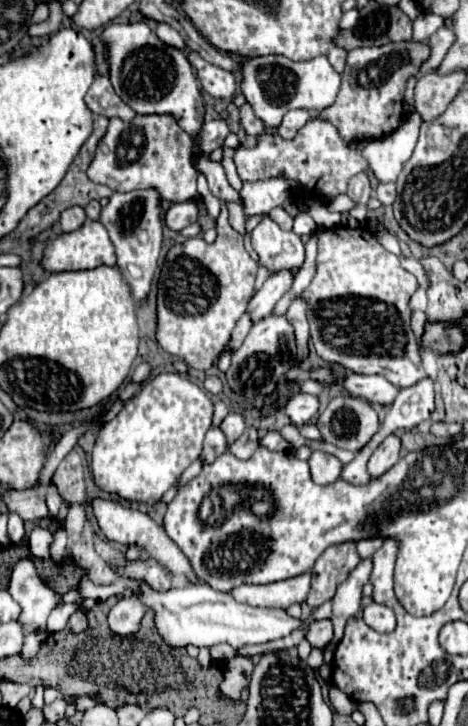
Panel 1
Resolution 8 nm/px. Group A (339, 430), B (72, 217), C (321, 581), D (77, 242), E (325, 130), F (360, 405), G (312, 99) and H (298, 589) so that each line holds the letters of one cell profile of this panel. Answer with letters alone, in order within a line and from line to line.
A F
B
C
D
E
G
H

